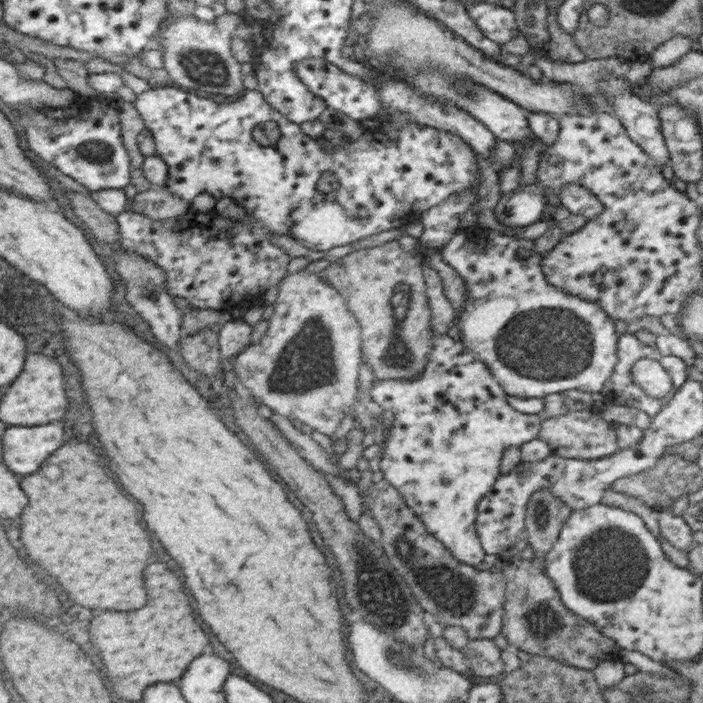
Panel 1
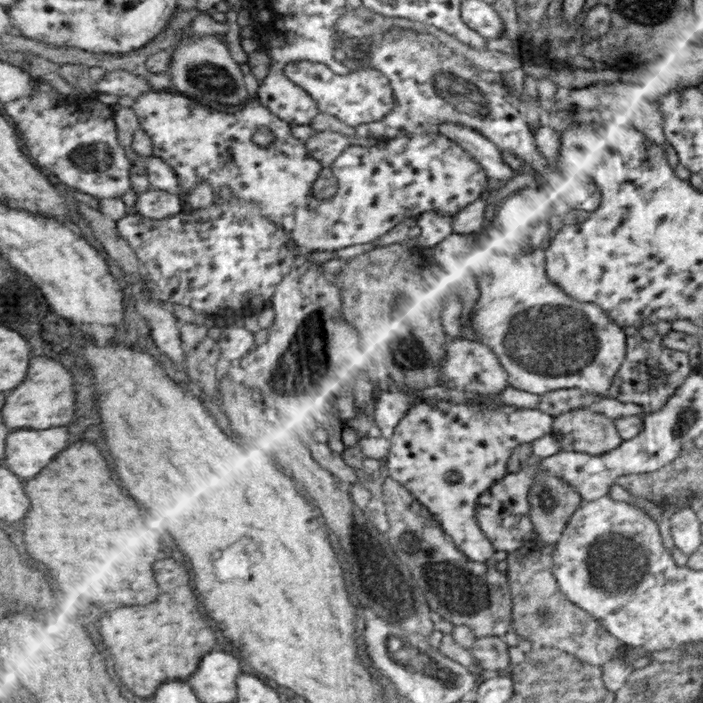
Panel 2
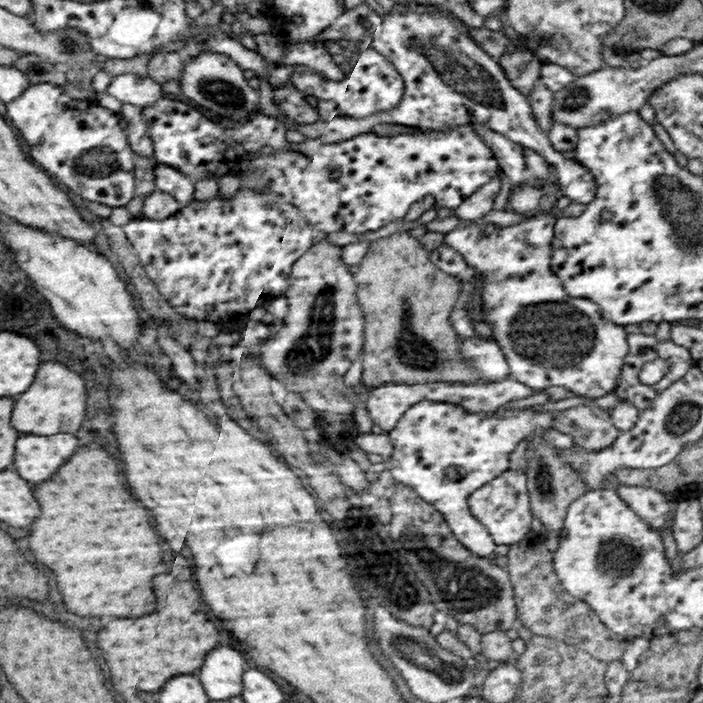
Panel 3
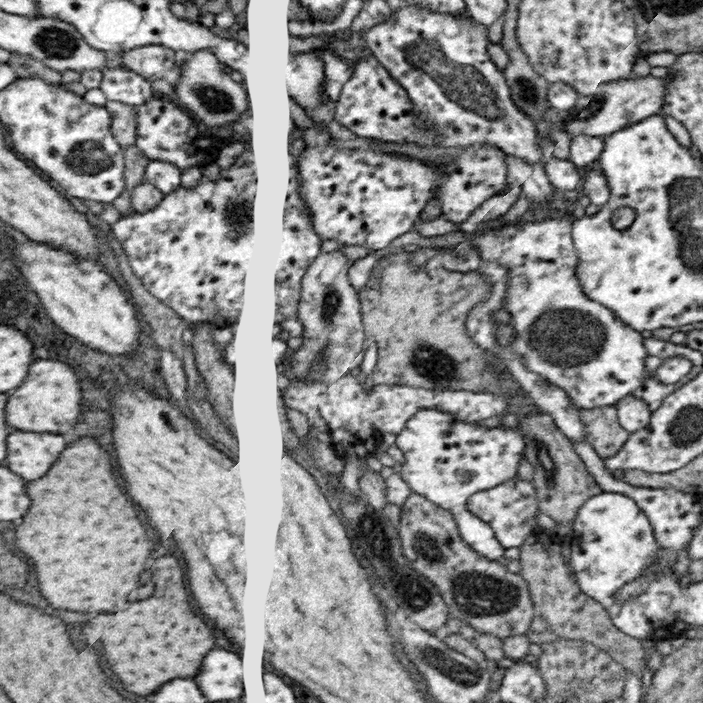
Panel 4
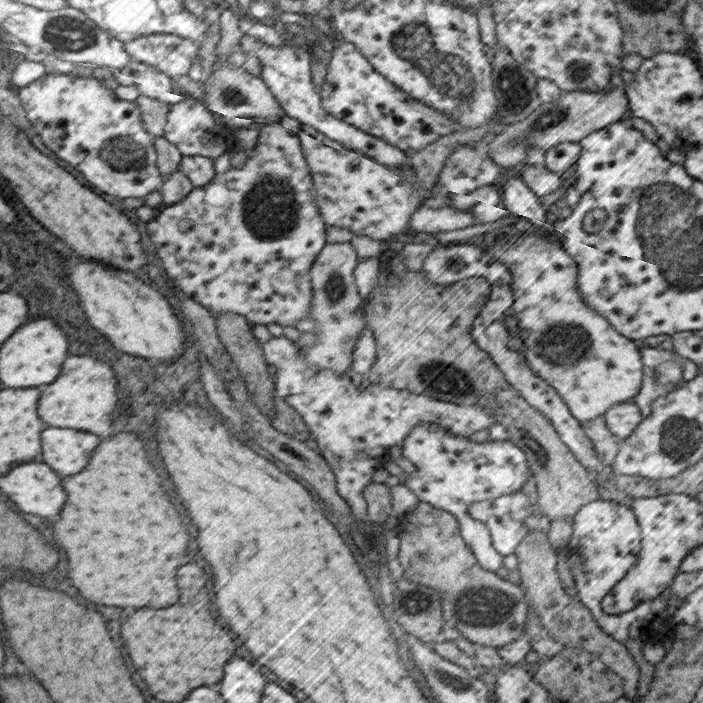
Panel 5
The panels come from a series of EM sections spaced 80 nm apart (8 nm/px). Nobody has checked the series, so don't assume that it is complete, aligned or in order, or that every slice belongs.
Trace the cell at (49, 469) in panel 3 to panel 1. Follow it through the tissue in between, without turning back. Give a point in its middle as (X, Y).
(27, 448)

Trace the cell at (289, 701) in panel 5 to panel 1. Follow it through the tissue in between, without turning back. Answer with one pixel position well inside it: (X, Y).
(248, 702)

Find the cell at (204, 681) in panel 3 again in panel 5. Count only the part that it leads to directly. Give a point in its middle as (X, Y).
(243, 687)

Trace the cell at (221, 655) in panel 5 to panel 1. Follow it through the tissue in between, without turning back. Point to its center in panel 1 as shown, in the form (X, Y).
(151, 646)

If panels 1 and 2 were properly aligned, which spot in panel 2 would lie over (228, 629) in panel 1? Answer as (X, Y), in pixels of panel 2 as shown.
(232, 625)

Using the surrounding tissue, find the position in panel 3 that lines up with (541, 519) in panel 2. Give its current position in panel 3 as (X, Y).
(540, 514)

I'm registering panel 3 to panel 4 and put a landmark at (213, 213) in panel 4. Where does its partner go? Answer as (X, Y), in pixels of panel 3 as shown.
(229, 216)

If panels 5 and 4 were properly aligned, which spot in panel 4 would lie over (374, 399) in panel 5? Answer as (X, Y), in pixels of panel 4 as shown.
(378, 391)

